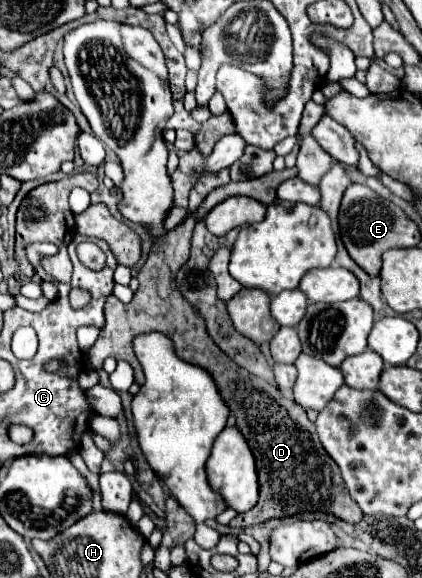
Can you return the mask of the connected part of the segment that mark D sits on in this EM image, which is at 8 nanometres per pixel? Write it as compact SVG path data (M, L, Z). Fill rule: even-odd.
M282 170L282 172L270 172L262 178L244 180L244 182L230 182L222 188L214 188L202 200L202 204L196 208L196 212L190 212L180 226L166 232L156 240L152 246L152 252L138 272L140 288L134 294L132 302L124 304L118 298L110 296L106 300L106 326L100 330L98 340L86 354L86 364L90 368L100 368L104 358L112 356L116 360L126 360L134 368L134 378L142 386L144 384L144 372L140 362L136 360L132 352L132 338L146 330L174 330L174 342L176 352L182 360L204 368L216 382L218 392L226 406L230 408L230 414L236 416L236 428L246 438L250 450L254 452L256 460L256 474L260 484L260 496L258 504L238 514L232 522L232 530L240 530L252 524L260 524L272 518L290 518L302 512L326 512L336 518L342 518L348 524L358 524L358 520L364 516L362 510L354 500L350 500L350 494L346 492L346 486L342 482L342 476L338 472L338 464L330 460L328 452L322 448L316 426L308 420L306 410L298 406L296 402L290 402L282 396L282 392L272 386L270 382L250 374L248 370L240 368L234 360L230 360L206 334L202 316L182 298L182 294L174 286L174 276L180 270L180 266L188 260L190 254L190 238L194 224L202 220L216 204L230 196L250 196L254 200L260 200L262 204L272 204L276 200L276 188L288 180L294 178L296 170Z

